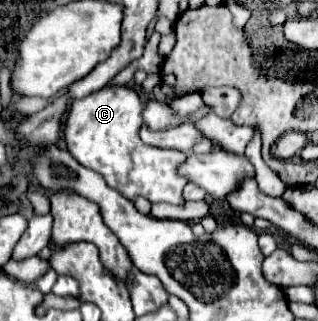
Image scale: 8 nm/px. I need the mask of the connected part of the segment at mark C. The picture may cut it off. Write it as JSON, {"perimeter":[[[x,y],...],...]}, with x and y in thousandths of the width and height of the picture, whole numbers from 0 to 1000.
{"perimeter":[[[336,268],[261,312],[223,318],[198,417],[211,467],[248,511],[311,536],[399,623],[450,611],[469,629],[569,636],[588,555],[563,542],[563,517],[588,486],[563,467],[506,467],[443,442],[443,343],[437,299],[399,268]]]}

